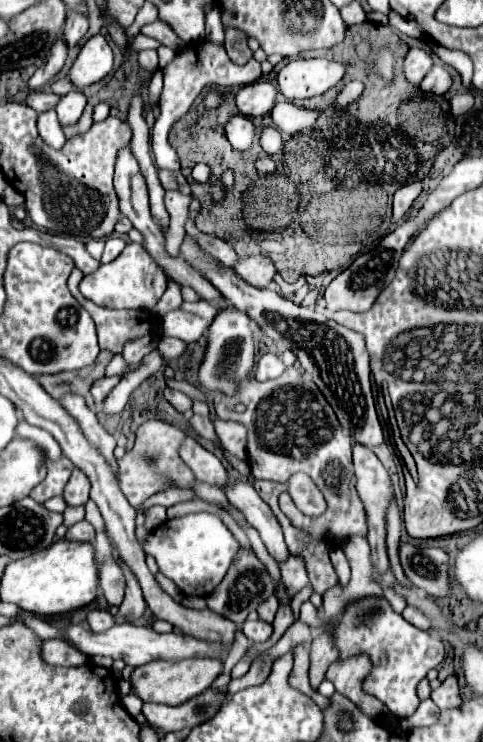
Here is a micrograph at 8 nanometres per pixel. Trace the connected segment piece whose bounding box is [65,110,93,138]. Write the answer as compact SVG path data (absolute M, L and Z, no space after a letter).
M85 110L83 116L81 116L81 120L79 120L75 126L65 128L65 136L67 136L67 138L81 136L81 134L85 134L91 126L93 126L93 112L87 112L87 110Z

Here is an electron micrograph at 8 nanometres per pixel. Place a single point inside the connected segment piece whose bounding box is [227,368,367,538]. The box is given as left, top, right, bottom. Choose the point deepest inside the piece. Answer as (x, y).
(290, 427)

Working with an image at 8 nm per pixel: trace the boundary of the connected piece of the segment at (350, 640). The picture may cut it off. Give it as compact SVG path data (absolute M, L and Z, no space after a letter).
M365 598L351 604L339 618L333 628L339 648L339 658L349 658L355 654L369 654L373 660L373 670L363 682L363 690L379 698L395 718L411 716L417 706L417 684L425 678L431 668L439 668L445 658L445 646L439 636L415 628L401 614L395 614L385 598Z

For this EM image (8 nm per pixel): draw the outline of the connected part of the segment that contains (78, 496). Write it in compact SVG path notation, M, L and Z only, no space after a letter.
M75 468L65 486L63 498L67 506L79 506L89 500L89 490L91 490L91 482L87 480L87 476L83 476L83 472L79 472L79 468Z

